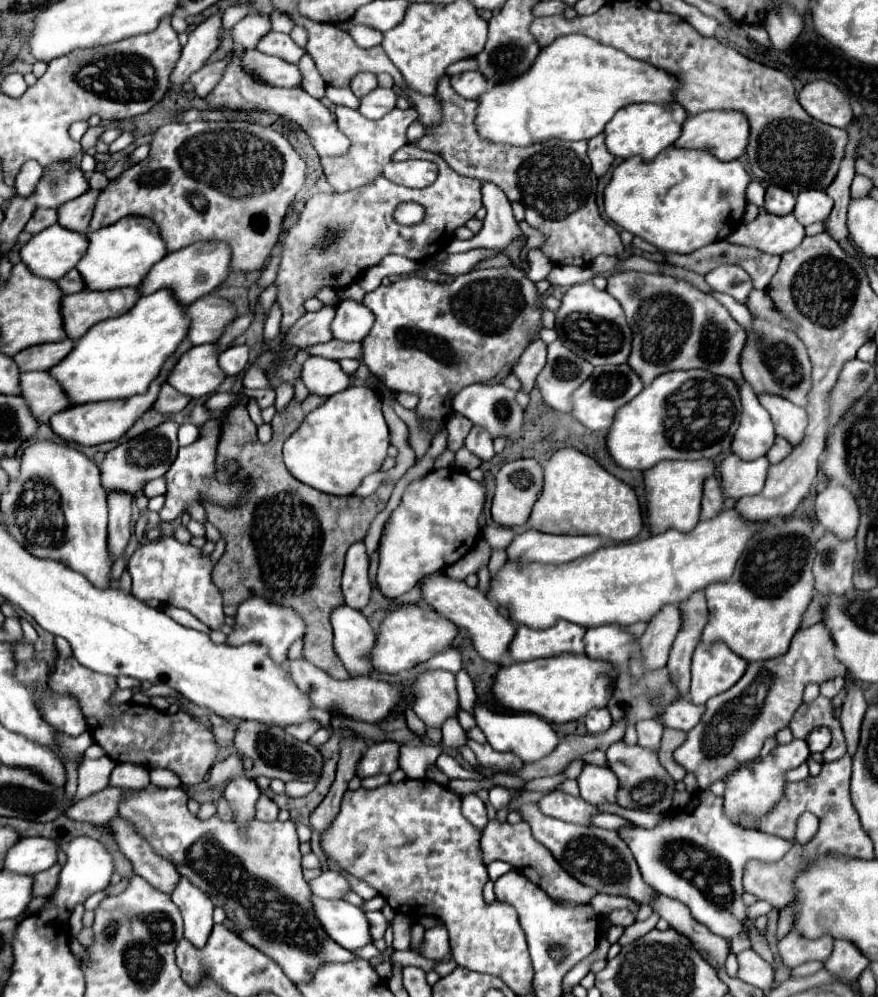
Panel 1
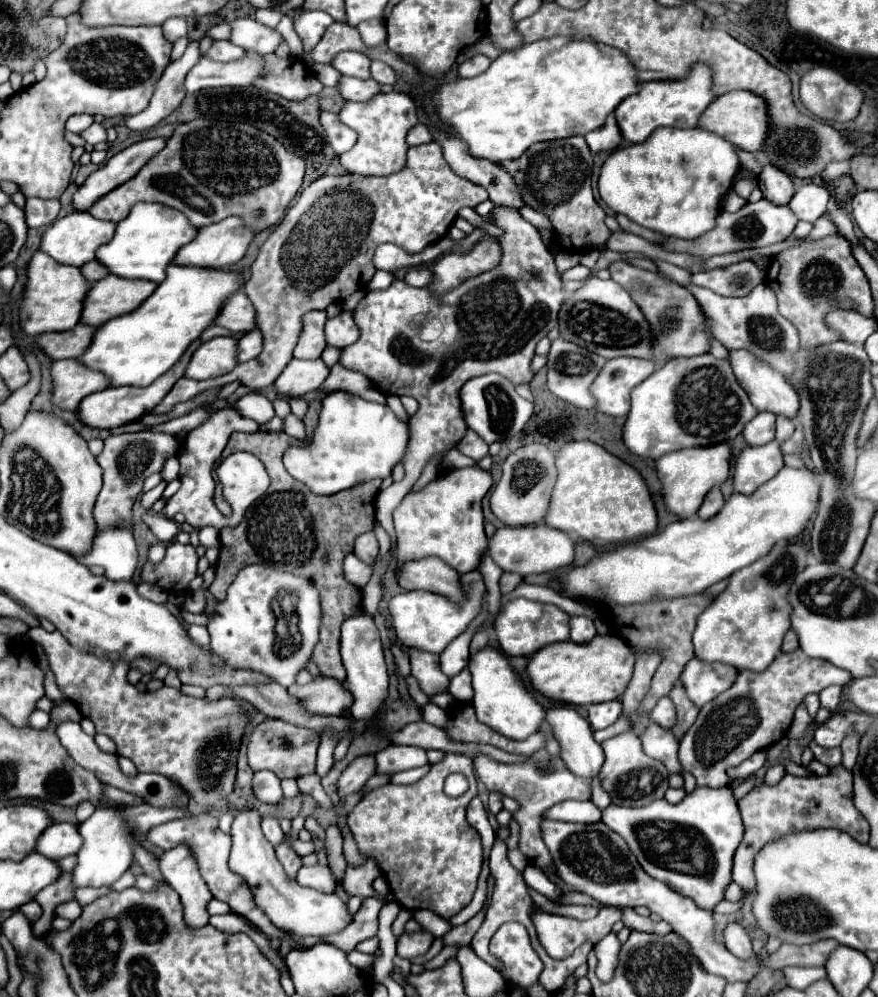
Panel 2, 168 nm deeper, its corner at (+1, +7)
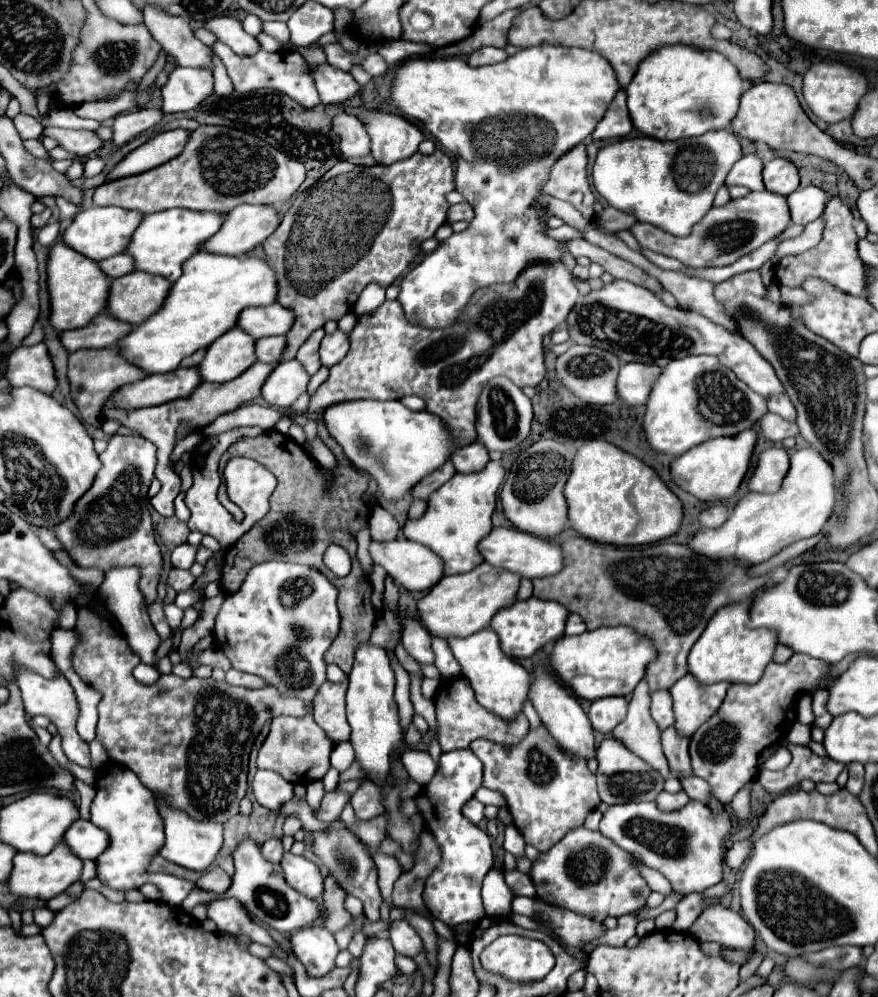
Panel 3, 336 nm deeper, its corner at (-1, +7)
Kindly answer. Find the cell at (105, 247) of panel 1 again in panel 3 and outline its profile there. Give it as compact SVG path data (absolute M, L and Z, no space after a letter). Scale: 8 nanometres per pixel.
M168 209L152 215L144 215L138 229L132 235L132 241L126 247L126 253L134 259L134 269L150 275L160 275L174 283L182 275L182 263L190 259L202 241L214 235L224 221L224 215L216 213L196 213L188 209Z

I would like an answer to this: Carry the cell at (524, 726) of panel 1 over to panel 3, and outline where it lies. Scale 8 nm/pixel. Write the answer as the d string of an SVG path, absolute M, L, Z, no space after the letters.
M486 627L484 631L478 631L464 639L448 639L448 643L450 643L450 649L452 649L456 661L462 665L464 677L472 683L476 701L484 709L488 709L492 715L496 715L504 721L508 721L508 719L514 721L522 713L524 703L528 701L532 679L522 665L518 665L512 657L508 657L500 651L496 633L490 627Z

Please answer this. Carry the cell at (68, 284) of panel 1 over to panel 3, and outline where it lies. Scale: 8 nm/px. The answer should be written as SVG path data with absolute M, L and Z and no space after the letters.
M124 253L114 255L114 257L108 257L108 259L100 261L98 265L100 265L100 269L102 269L110 279L116 279L116 277L120 277L120 275L126 275L126 273L130 273L130 271L134 269L132 257L130 257L130 255L124 255Z

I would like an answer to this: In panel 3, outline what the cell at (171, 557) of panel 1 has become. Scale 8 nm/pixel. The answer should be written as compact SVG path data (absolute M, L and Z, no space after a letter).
M182 543L178 545L174 551L172 551L172 565L176 569L190 569L192 563L194 563L194 557L196 557L196 549L194 545L190 543Z

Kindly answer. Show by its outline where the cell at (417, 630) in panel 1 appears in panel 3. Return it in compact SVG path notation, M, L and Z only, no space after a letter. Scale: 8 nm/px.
M488 563L478 565L470 573L444 577L430 593L426 593L416 603L416 617L428 629L432 637L450 639L450 637L468 637L484 627L488 627L492 615L512 603L516 599L520 575L512 575L510 571L500 571Z

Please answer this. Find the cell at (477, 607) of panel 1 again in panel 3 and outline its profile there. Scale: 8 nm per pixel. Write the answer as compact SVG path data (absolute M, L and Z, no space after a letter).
M408 539L392 541L392 543L370 543L370 555L374 563L382 565L386 573L408 591L426 591L444 577L444 561L436 553L432 553L428 547Z

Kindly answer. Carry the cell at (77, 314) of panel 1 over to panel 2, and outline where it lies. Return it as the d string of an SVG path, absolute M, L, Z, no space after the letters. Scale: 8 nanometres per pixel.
M108 275L94 283L86 295L82 323L100 327L106 321L134 311L150 293L156 291L156 283L142 279L124 279Z

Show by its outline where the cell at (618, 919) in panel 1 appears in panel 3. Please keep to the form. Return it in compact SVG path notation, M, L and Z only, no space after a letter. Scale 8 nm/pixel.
M506 871L506 883L514 891L514 895L526 895L526 897L536 895L536 887L532 879L520 871Z

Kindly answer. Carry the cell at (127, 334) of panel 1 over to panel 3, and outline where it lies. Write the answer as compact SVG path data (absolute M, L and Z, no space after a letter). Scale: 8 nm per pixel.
M198 251L182 267L182 275L172 283L164 305L144 323L132 327L116 347L120 355L146 375L170 373L178 369L184 357L200 347L208 347L236 325L242 309L252 305L270 305L276 301L276 275L256 257L228 257Z

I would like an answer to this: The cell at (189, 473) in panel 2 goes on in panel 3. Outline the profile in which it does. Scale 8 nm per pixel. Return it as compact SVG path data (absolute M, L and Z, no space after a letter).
M234 427L230 431L224 431L224 433L218 433L218 435L210 435L210 437L204 437L204 441L190 453L190 459L192 461L192 479L194 479L194 485L188 489L186 497L184 497L184 503L188 505L192 517L188 521L188 527L190 531L200 531L204 535L212 535L222 549L228 549L232 547L232 543L236 543L246 531L252 529L252 525L256 521L260 521L264 515L266 515L266 509L260 511L260 505L252 505L252 507L246 507L246 519L242 523L236 523L234 517L220 505L220 501L216 499L216 493L218 493L218 485L220 485L220 475L218 475L218 463L220 463L220 457L222 453L232 445L236 443L236 439L240 437L256 437L260 435L262 429L260 427Z

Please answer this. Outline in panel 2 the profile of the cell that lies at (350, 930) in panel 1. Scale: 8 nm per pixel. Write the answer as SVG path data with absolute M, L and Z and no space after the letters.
M242 809L234 817L232 851L230 851L228 867L234 875L240 875L244 879L244 883L252 891L254 903L268 915L268 919L286 933L294 933L298 937L330 935L330 933L342 931L342 927L346 927L352 921L346 903L338 895L334 893L326 895L326 893L320 893L308 887L300 887L296 879L286 875L284 867L276 859L274 847L262 835L260 815L254 811Z

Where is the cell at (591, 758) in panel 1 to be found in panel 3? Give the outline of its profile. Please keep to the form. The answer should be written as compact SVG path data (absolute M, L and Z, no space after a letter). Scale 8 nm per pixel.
M466 677L442 681L434 703L436 703L436 717L438 717L438 741L440 741L442 751L466 749L476 739L488 739L488 741L510 747L510 745L518 745L530 731L528 719L524 715L518 717L516 721L508 723L496 715L492 717L492 713L488 713L484 707L480 707Z

